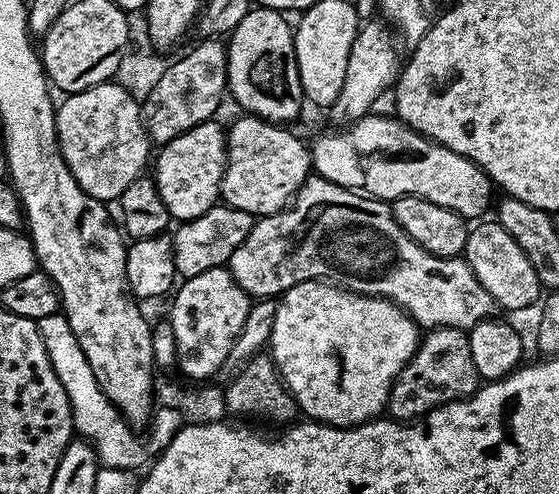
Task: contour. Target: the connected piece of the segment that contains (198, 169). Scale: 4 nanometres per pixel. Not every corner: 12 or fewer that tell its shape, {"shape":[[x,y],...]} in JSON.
{"shape":[[200,123],[157,150],[152,176],[181,223],[219,204],[226,129]]}

